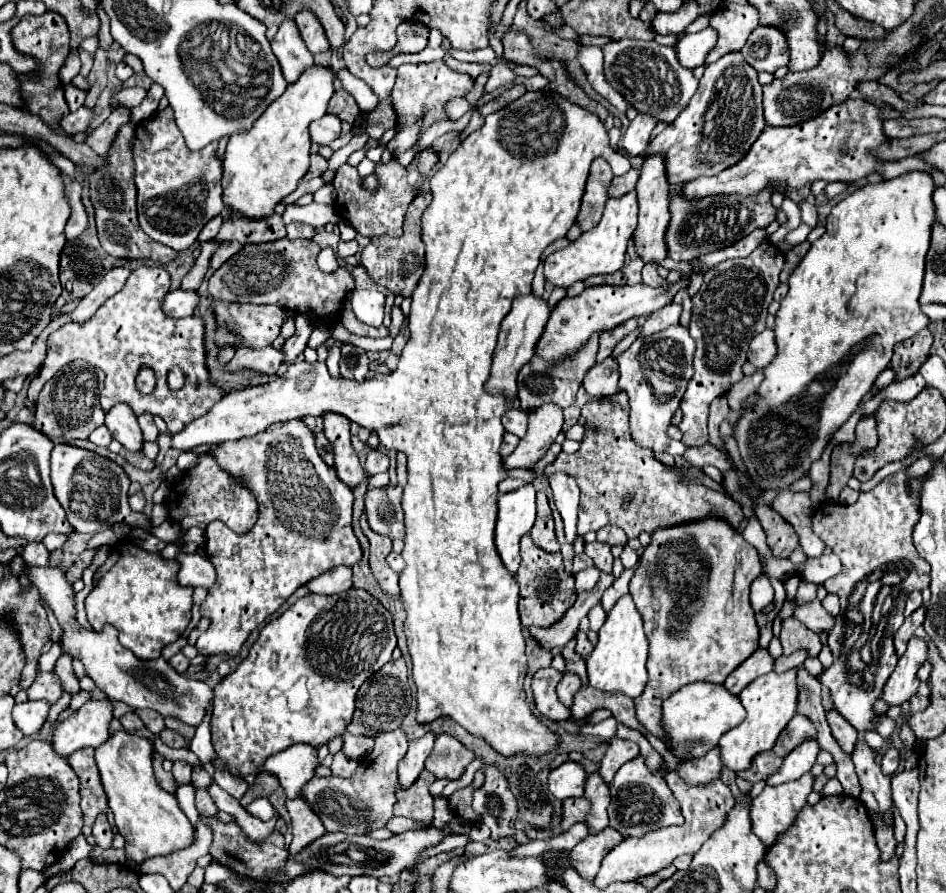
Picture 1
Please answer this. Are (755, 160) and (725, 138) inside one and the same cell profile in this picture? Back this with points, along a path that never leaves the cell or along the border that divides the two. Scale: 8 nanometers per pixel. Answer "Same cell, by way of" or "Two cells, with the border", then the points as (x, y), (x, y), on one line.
Two cells, with the border (723, 171), (729, 169), (732, 165), (736, 165), (738, 161), (741, 161), (748, 154), (751, 146), (757, 141), (762, 131)

